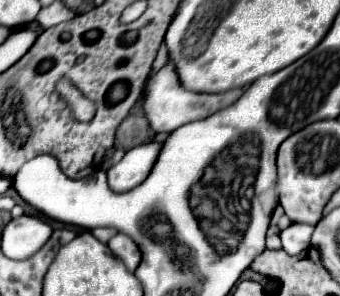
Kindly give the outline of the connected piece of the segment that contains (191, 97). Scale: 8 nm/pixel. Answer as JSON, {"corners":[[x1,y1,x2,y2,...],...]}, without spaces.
{"corners":[[167,61,167,65,155,77,151,77,151,81,149,81,149,93,145,95,145,113,147,113,149,125,155,133,159,133,159,131,171,133,185,123,205,119,205,117,213,115,215,111,221,111,221,109,233,105,241,95,243,95,243,89,231,89,231,91,217,93,217,95,201,95,201,93,185,91,181,87,181,83,177,81,173,63]]}

